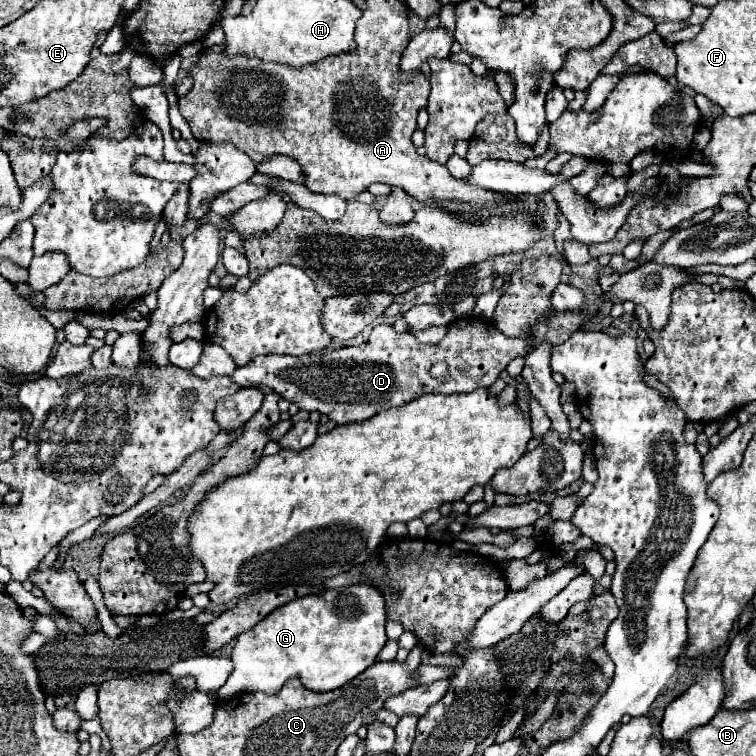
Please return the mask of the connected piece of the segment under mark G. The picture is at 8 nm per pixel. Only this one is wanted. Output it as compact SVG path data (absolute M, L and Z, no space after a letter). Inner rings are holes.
M352 584L342 590L296 598L236 638L234 672L218 690L218 698L228 700L238 692L276 694L288 678L300 678L302 686L312 692L342 688L376 662L376 654L388 640L384 624L384 598L370 584Z

